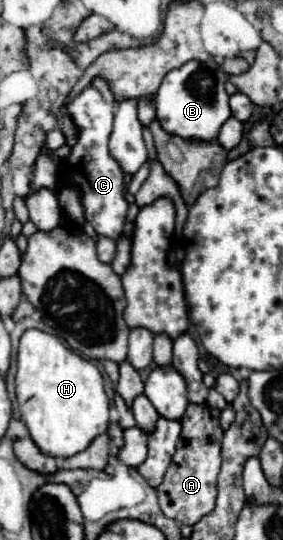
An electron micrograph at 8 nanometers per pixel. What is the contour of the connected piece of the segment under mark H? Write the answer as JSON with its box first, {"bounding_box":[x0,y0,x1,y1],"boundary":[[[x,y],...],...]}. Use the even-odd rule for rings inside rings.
{"bounding_box":[16,329,108,457],"boundary":[[[28,329],[18,347],[16,372],[16,397],[20,407],[20,417],[26,423],[30,437],[40,447],[40,451],[54,457],[70,457],[84,451],[94,437],[106,433],[108,429],[108,397],[104,393],[104,381],[96,365],[76,355],[72,349],[64,347],[56,335],[44,333],[40,329]]]}

